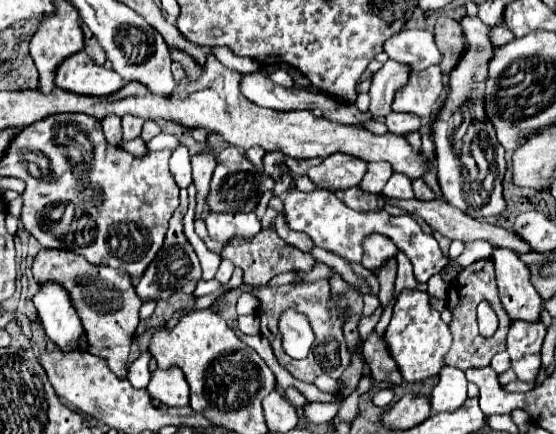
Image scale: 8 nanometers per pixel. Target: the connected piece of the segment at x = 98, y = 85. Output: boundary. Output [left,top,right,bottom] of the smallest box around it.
[55,50,123,96]

